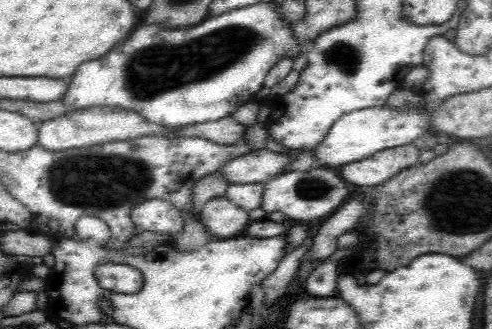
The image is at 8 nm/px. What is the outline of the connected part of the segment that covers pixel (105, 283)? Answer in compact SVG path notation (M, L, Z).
M101 264L94 270L98 284L105 290L119 294L139 292L143 288L143 275L129 264Z

